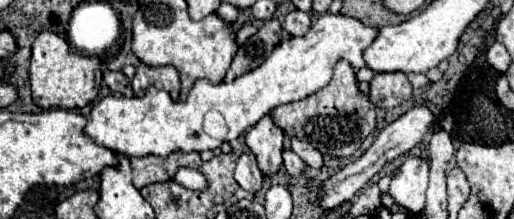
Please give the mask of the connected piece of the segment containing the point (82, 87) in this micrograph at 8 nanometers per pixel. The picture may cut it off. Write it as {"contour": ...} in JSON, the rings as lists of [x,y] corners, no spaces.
{"contour":[[[41,32],[33,42],[33,56],[29,68],[29,84],[33,102],[39,108],[83,108],[97,98],[101,86],[102,61],[95,56],[81,56],[73,52],[65,38],[53,32]]]}

